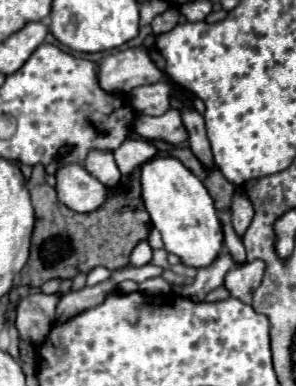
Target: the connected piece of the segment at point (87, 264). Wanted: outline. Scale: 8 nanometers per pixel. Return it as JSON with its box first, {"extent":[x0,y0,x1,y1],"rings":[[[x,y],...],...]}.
{"extent":[22,165,150,287],"rings":[[[34,165],[32,177],[28,181],[28,191],[36,211],[36,225],[32,233],[32,249],[26,267],[22,269],[22,283],[30,287],[40,287],[52,277],[72,279],[80,271],[90,271],[92,267],[104,265],[108,269],[122,269],[128,265],[134,245],[148,237],[150,215],[144,211],[140,201],[140,169],[130,177],[128,189],[112,189],[112,217],[110,211],[100,207],[98,211],[76,213],[62,205],[56,197],[56,189],[44,179],[44,165]]]}

